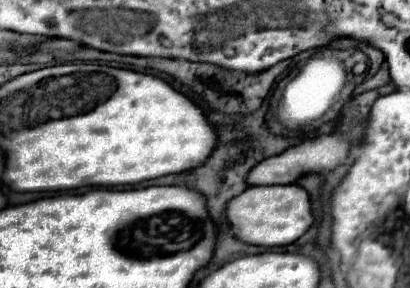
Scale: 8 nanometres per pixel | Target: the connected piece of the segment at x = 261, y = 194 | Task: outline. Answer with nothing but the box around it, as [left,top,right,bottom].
[226,184,312,246]

